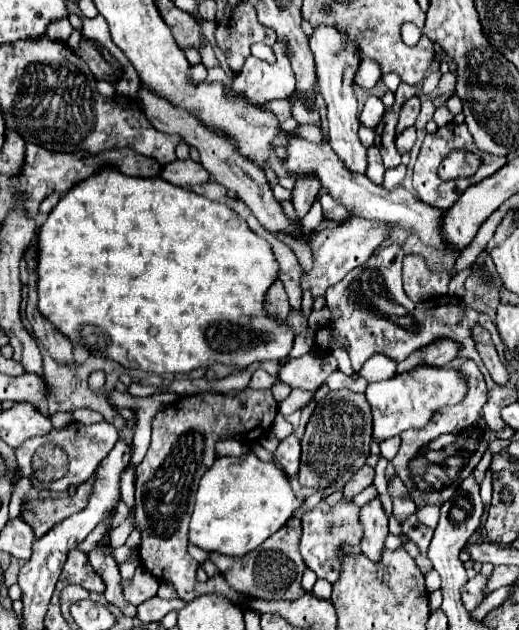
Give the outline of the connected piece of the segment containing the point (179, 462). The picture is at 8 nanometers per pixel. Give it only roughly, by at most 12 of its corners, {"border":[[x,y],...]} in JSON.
{"border":[[271,390],[195,394],[153,418],[137,466],[141,564],[181,600],[237,598],[200,583],[187,552],[215,442],[257,442]]}

